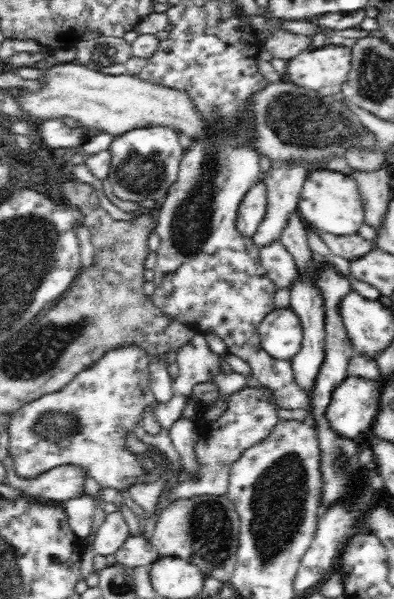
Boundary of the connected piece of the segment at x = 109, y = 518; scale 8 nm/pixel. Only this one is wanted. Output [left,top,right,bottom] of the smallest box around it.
[90,509,129,555]

